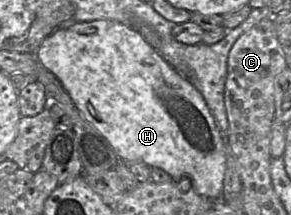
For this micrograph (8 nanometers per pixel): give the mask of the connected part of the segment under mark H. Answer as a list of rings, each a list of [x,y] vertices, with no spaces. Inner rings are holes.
[[[105,19],[74,23],[67,28],[56,29],[46,37],[36,51],[36,58],[60,81],[85,119],[109,141],[118,159],[125,162],[141,161],[150,167],[161,168],[174,180],[189,178],[198,195],[208,199],[222,199],[226,171],[226,146],[216,121],[199,90],[166,62],[138,31],[120,22]]]

